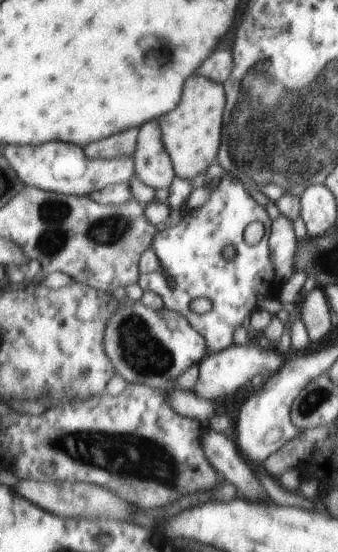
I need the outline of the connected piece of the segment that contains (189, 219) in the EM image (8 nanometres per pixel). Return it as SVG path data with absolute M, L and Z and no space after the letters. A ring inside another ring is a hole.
M229 171L222 176L219 184L215 187L205 203L200 207L192 207L185 216L181 217L175 226L167 227L157 234L153 252L159 260L160 270L155 270L146 275L141 275L138 285L144 292L153 292L161 297L164 308L177 314L182 314L191 325L204 336L209 350L214 353L225 350L233 343L233 332L237 326L241 326L251 312L257 308L259 298L271 298L279 292L279 280L273 268L271 232L272 221L265 207L259 205L251 196L247 185L237 179ZM251 222L261 222L264 226L264 236L256 245L249 245L243 239L243 232ZM225 246L235 248L235 260L225 262L221 252ZM207 298L211 301L211 310L203 314L197 313L190 308L193 299Z

